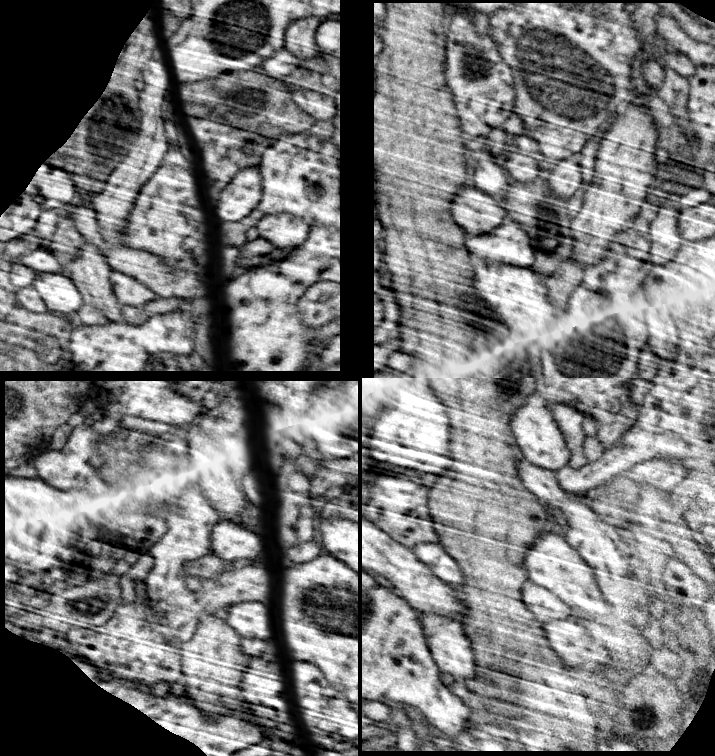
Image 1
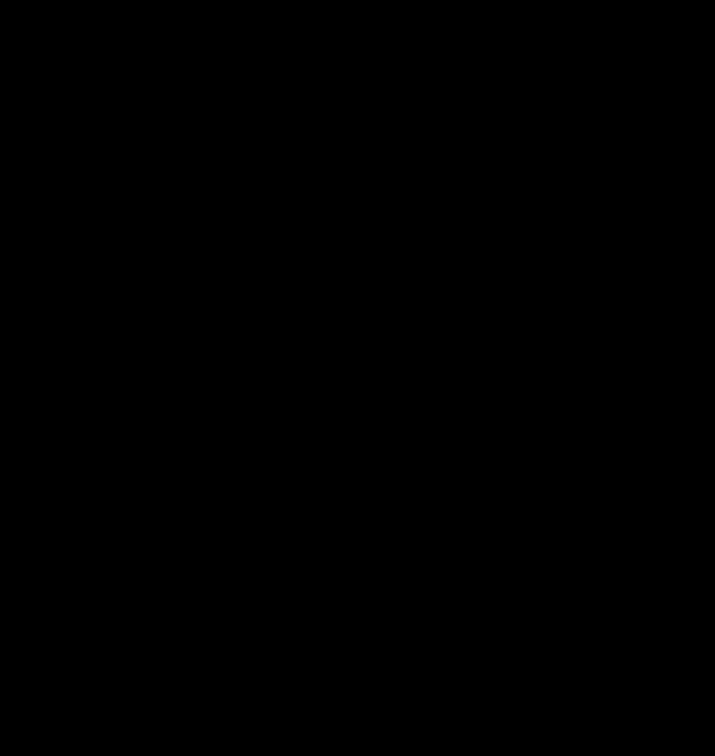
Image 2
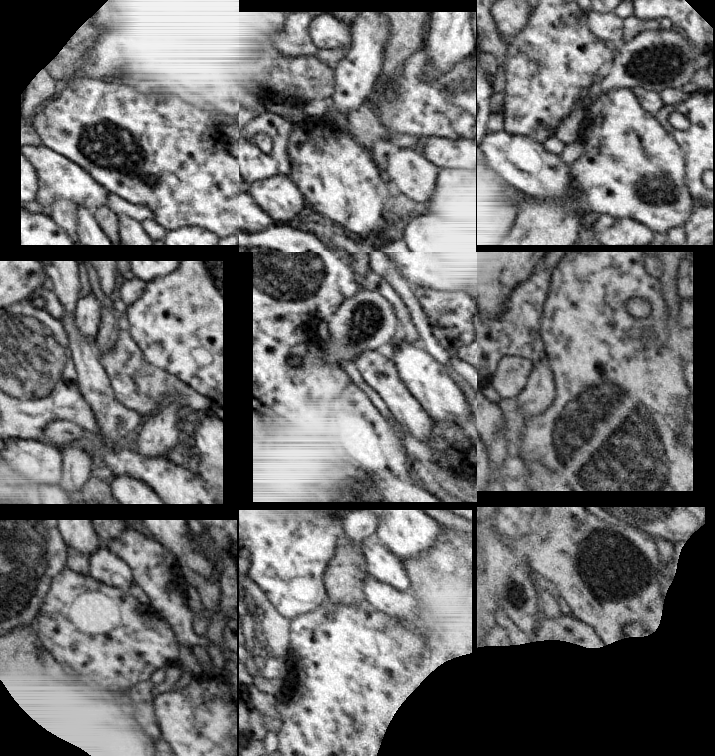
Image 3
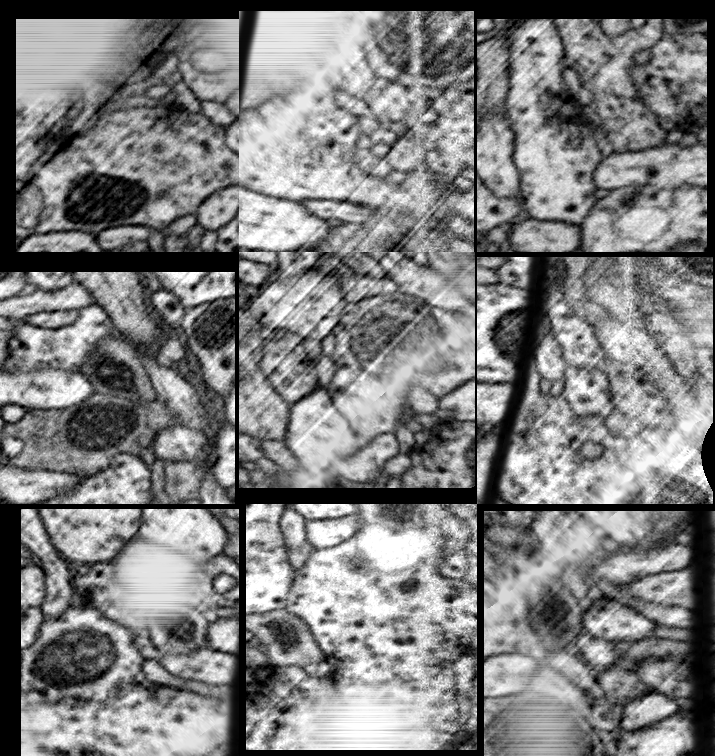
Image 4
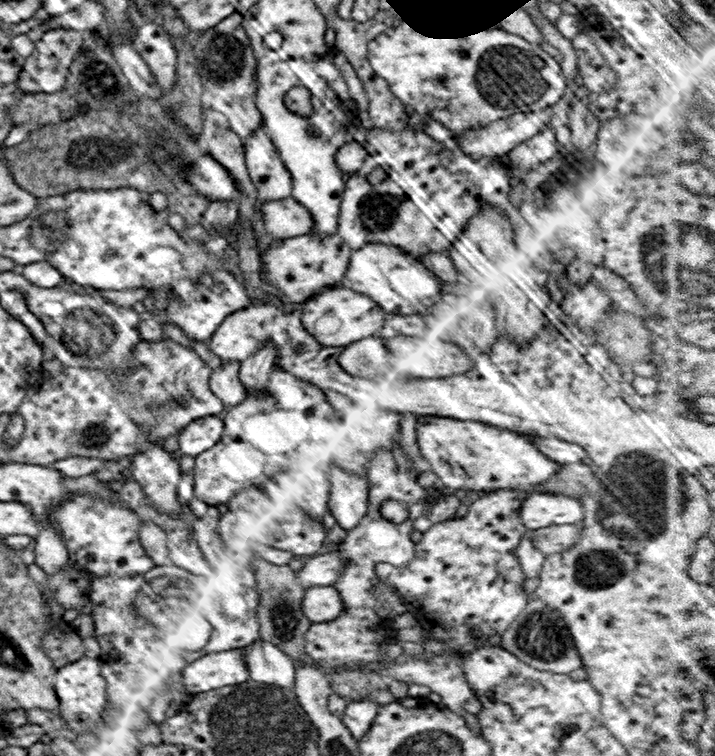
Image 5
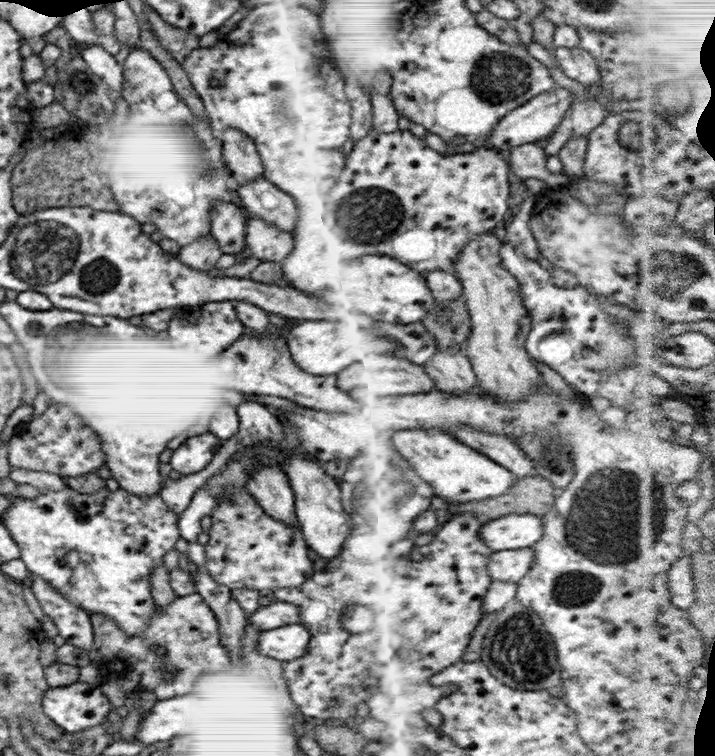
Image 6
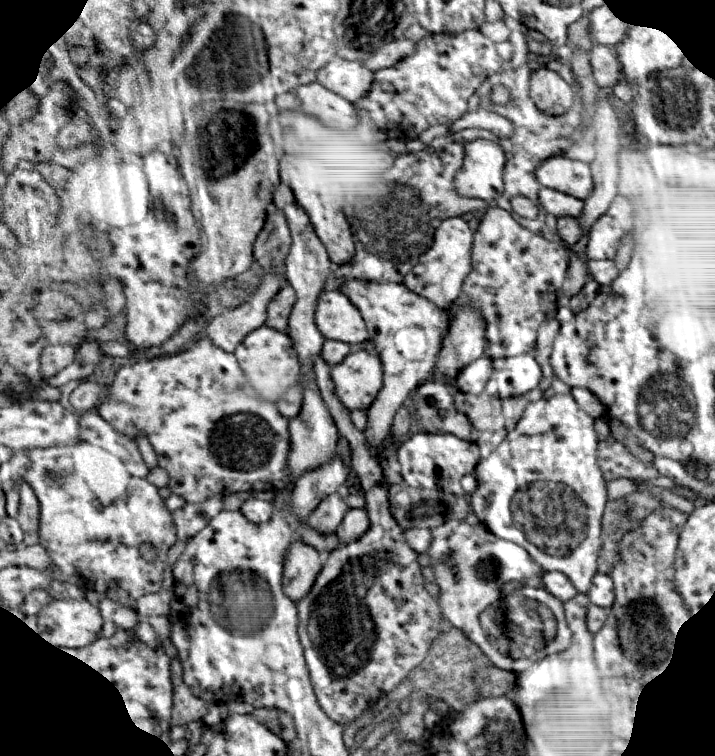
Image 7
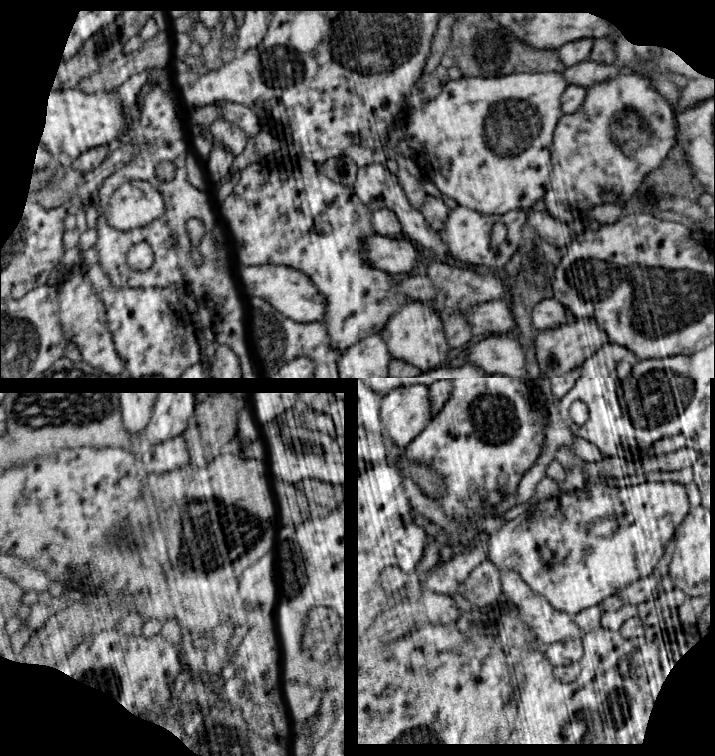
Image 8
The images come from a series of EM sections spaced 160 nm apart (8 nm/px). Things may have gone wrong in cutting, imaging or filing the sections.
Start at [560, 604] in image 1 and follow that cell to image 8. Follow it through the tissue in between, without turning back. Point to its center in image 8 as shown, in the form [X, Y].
[172, 409]

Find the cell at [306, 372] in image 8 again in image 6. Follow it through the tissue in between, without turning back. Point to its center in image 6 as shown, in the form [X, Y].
[457, 473]

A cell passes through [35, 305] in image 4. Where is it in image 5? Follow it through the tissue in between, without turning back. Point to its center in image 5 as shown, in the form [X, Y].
[90, 14]

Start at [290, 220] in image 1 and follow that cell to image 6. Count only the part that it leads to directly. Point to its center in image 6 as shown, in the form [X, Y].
[259, 365]

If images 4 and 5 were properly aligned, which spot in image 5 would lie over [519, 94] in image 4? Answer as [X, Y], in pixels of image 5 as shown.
[275, 75]

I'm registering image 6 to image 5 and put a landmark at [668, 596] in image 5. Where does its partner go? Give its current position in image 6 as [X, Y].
[641, 616]

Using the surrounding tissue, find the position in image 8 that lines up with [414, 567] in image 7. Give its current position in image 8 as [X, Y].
[590, 245]

